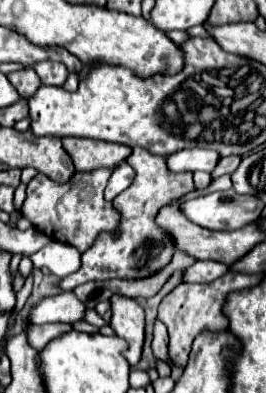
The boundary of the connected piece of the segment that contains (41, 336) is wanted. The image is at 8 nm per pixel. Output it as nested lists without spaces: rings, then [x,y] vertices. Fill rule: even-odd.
[[[51,323],[51,325],[31,325],[29,327],[29,343],[41,351],[51,339],[57,339],[59,335],[65,335],[67,331],[71,331],[71,325],[65,323]]]

